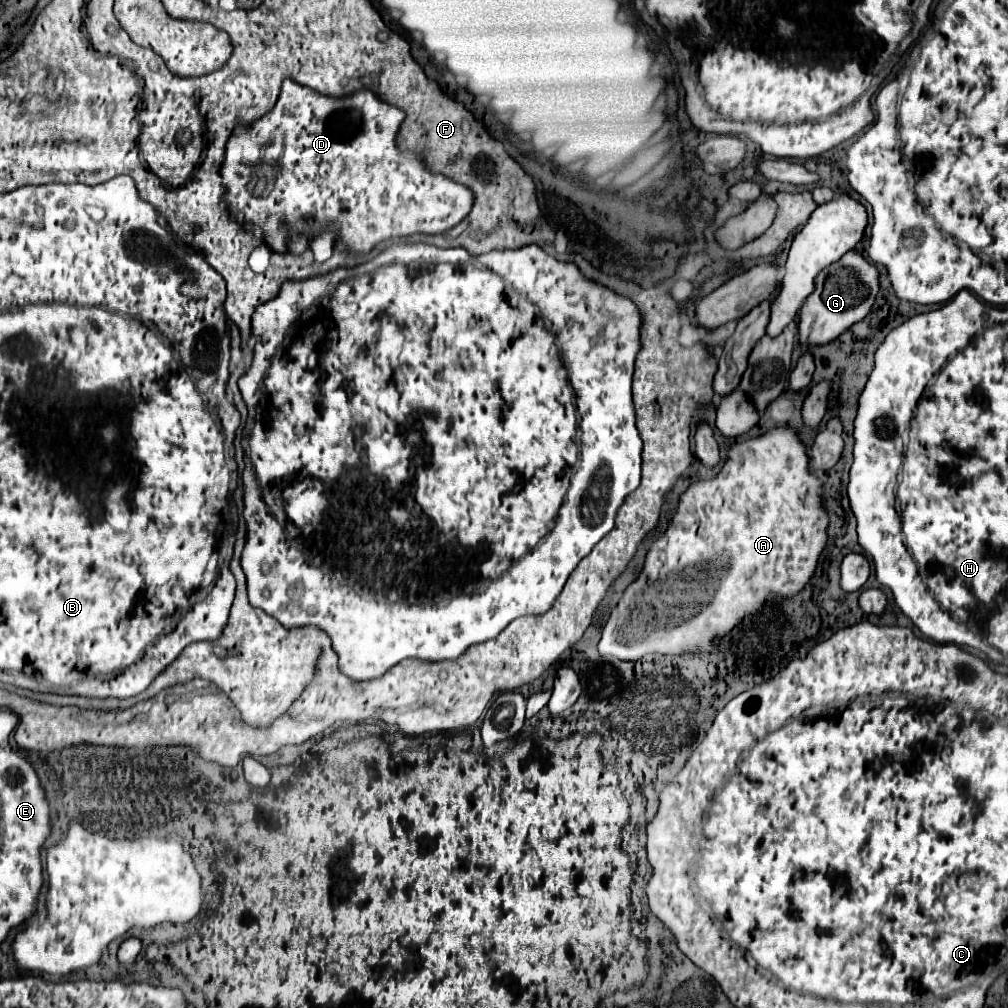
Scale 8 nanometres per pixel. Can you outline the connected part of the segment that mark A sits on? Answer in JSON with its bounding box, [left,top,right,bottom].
[599,427,829,661]

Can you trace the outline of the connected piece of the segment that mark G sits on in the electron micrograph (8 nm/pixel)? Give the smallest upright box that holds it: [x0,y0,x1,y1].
[797,251,879,347]

